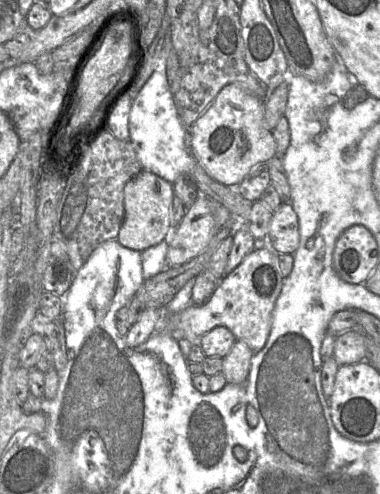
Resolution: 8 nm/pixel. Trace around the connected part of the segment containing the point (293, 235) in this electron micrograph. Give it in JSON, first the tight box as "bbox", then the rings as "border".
{"bbox":[269,202,300,254],"border":[[[283,202],[272,216],[269,235],[274,252],[294,254],[300,243],[298,216],[291,202]]]}

